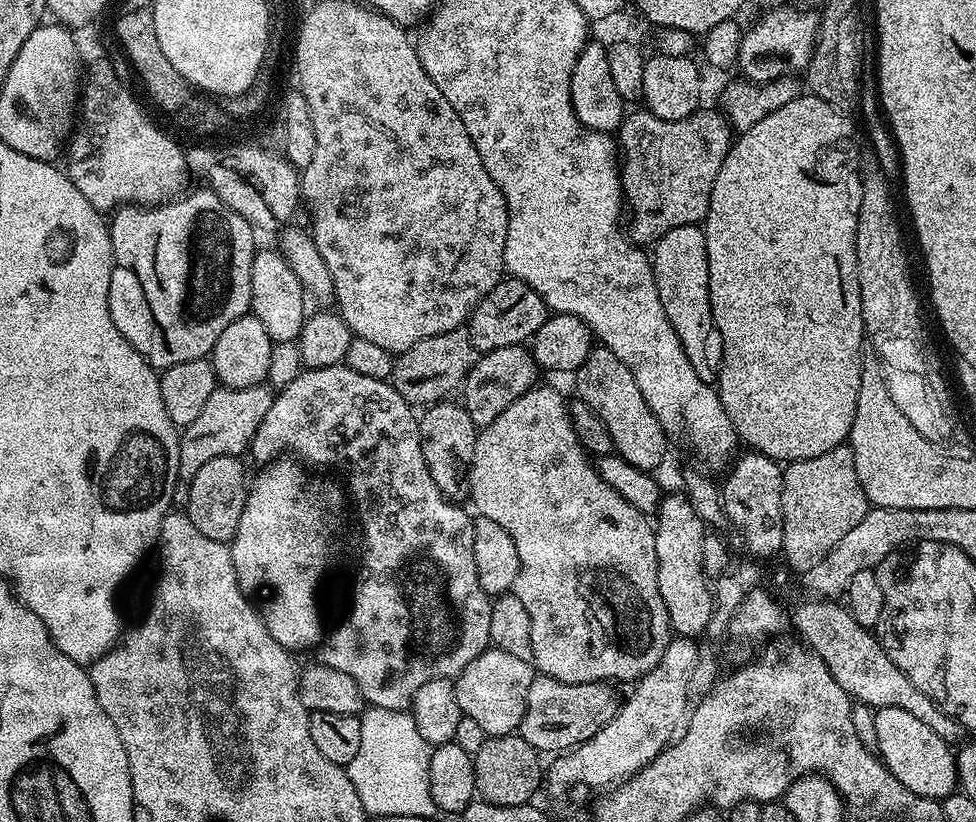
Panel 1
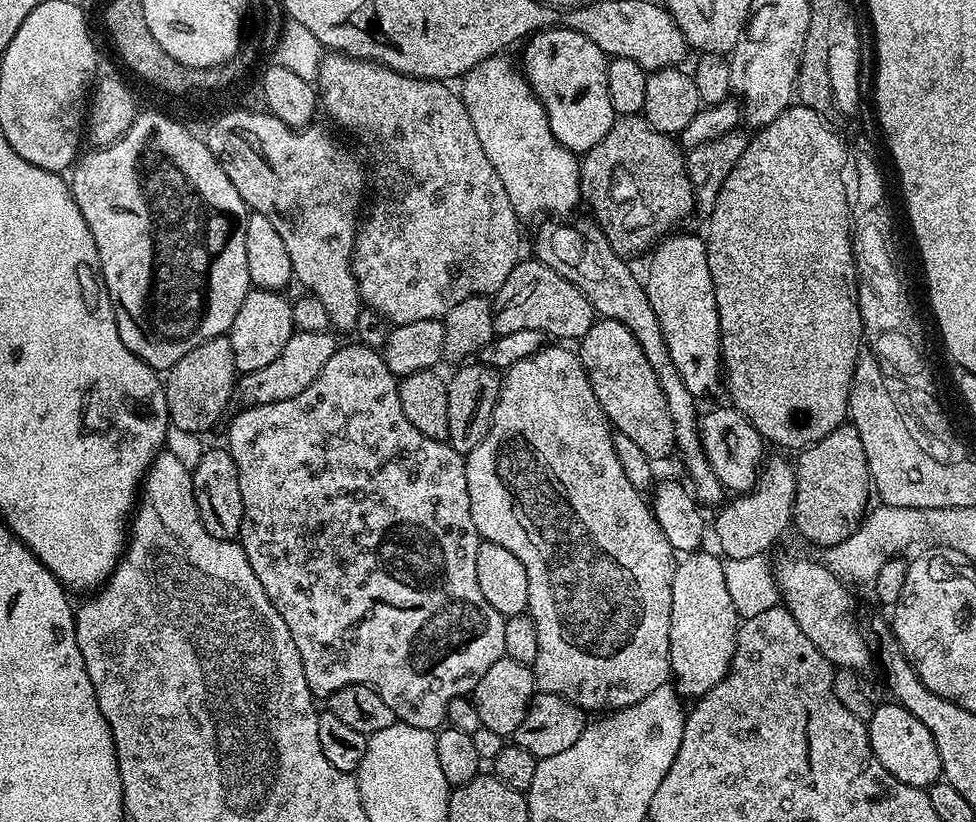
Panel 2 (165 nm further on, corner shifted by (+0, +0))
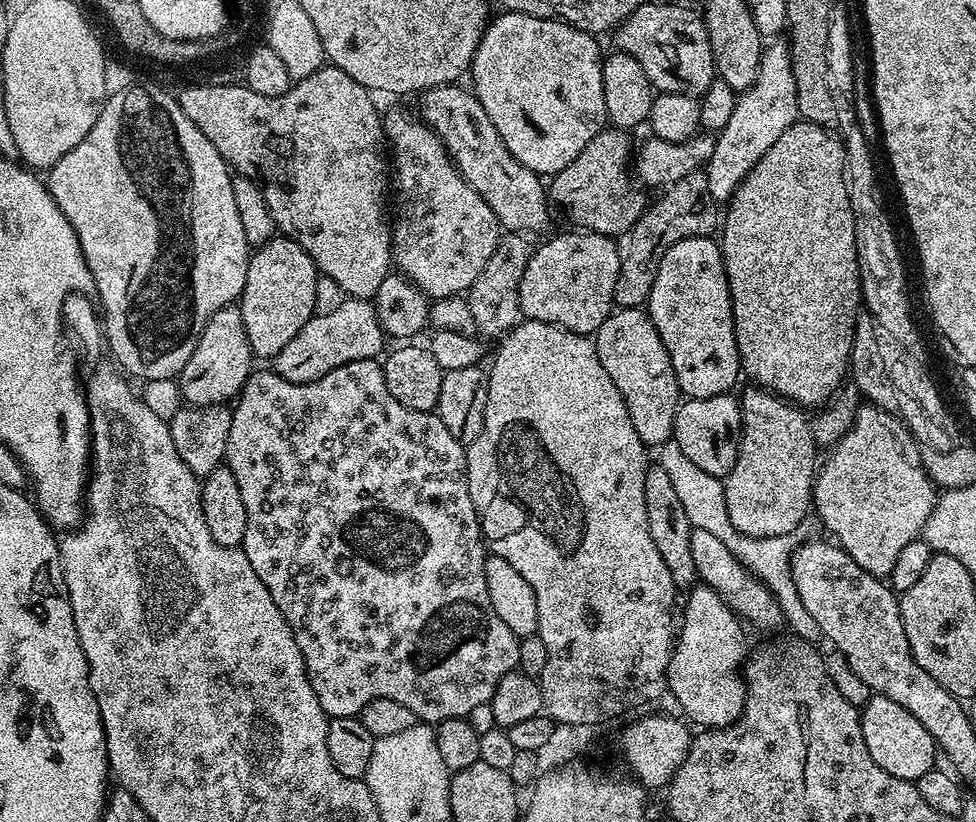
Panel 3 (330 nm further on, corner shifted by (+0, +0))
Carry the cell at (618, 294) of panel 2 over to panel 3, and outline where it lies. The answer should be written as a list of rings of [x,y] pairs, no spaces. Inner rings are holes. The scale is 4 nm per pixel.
[[[455,83],[429,88],[419,97],[419,119],[423,120],[439,136],[440,141],[444,143],[444,149],[448,151],[449,158],[456,163],[456,169],[460,171],[462,178],[466,178],[466,182],[470,182],[470,186],[474,186],[474,190],[478,190],[478,194],[482,194],[482,198],[486,198],[486,206],[490,206],[490,210],[494,210],[501,229],[507,230],[509,233],[523,234],[546,231],[552,216],[548,213],[550,201],[545,181],[513,158],[510,150],[506,150],[498,130],[494,130],[494,122],[490,122],[486,110],[482,110],[476,95],[467,87],[464,87],[465,89],[460,87],[459,83]]]

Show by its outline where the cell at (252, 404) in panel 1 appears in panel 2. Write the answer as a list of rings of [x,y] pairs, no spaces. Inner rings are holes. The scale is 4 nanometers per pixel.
[[[293,331],[290,342],[282,346],[282,354],[270,362],[270,366],[262,366],[262,370],[245,372],[237,379],[236,392],[240,404],[269,404],[270,402],[286,402],[286,398],[294,398],[294,394],[302,394],[318,374],[322,374],[322,366],[330,362],[338,347],[337,337],[331,331],[298,332]]]

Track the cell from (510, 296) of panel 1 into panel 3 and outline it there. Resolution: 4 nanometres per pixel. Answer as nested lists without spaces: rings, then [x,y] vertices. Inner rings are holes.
[[[587,230],[564,232],[544,243],[537,245],[522,274],[520,283],[520,310],[529,320],[556,324],[571,332],[594,334],[606,322],[614,310],[616,283],[620,269],[620,246],[613,237],[603,236]]]

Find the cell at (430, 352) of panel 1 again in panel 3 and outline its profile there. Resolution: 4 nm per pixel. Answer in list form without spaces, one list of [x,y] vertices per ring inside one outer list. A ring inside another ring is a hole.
[[[505,233],[490,256],[489,262],[478,274],[478,278],[466,293],[466,299],[470,306],[470,314],[474,316],[474,322],[481,333],[488,336],[503,337],[521,323],[520,310],[520,283],[522,274],[534,251],[533,243],[523,233]]]

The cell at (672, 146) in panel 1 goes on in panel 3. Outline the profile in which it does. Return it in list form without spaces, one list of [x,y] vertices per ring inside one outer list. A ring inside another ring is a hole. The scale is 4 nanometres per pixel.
[[[605,127],[590,141],[586,150],[570,162],[570,166],[551,177],[546,188],[549,201],[553,205],[560,204],[561,210],[576,223],[573,225],[577,229],[618,238],[630,231],[648,208],[649,198],[632,185],[630,161],[634,156],[634,143],[628,136],[631,135],[623,128]]]

